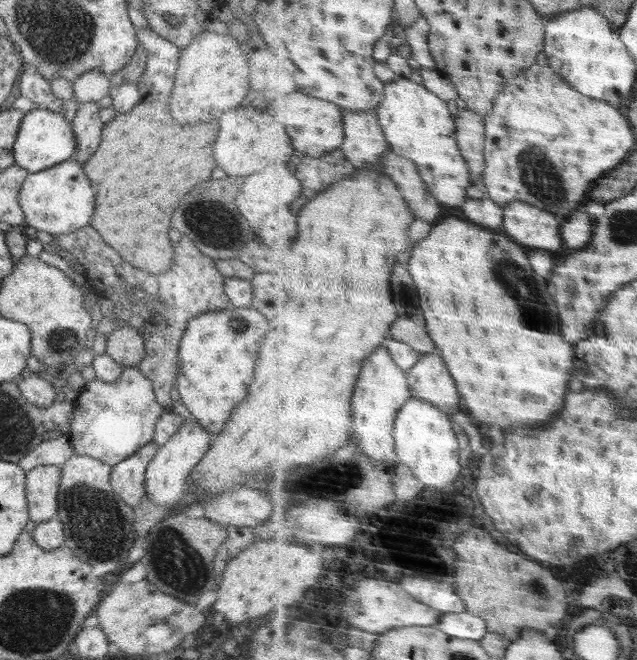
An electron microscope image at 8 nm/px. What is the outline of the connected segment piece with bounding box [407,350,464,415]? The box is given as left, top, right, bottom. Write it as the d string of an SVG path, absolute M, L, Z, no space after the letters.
M442 352L425 353L418 364L407 372L412 380L413 397L422 398L444 408L449 415L460 412L460 404L464 403L462 394L454 376L450 374Z

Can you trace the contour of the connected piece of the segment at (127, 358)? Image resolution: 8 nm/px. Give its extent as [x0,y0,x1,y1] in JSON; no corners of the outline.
[106,322,145,368]

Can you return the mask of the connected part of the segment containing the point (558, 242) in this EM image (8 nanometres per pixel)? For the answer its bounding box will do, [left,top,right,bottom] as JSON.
[504,201,565,250]

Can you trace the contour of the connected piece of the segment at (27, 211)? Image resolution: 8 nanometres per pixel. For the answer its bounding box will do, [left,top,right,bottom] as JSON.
[18,160,94,234]

